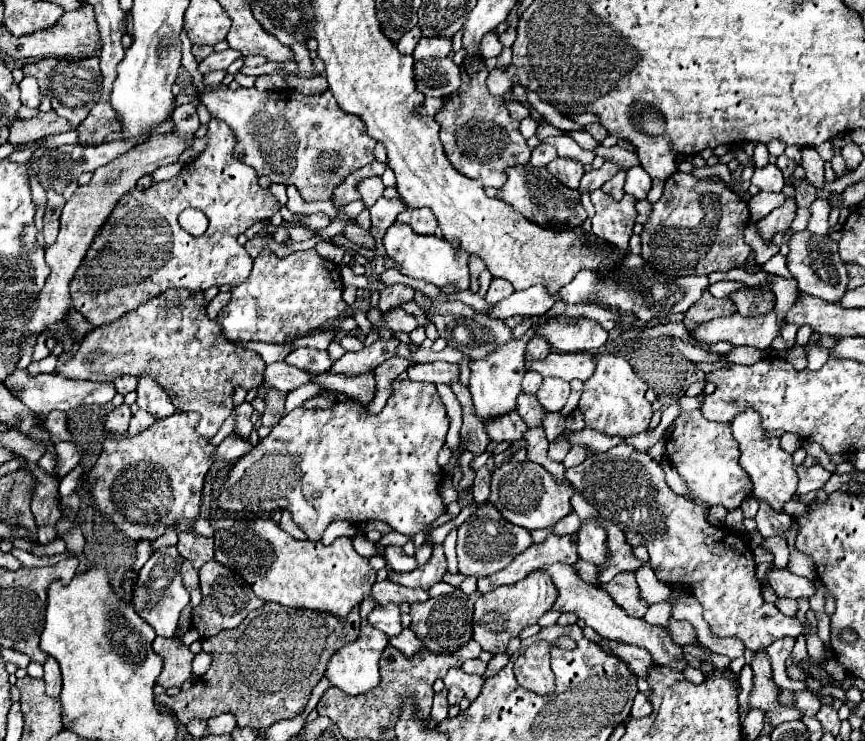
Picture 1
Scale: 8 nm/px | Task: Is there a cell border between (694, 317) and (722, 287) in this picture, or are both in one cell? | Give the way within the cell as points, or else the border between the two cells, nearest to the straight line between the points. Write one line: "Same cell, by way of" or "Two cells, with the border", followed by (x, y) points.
Two cells, with the border (708, 288), (708, 291), (714, 297), (716, 297), (716, 299), (728, 296)

